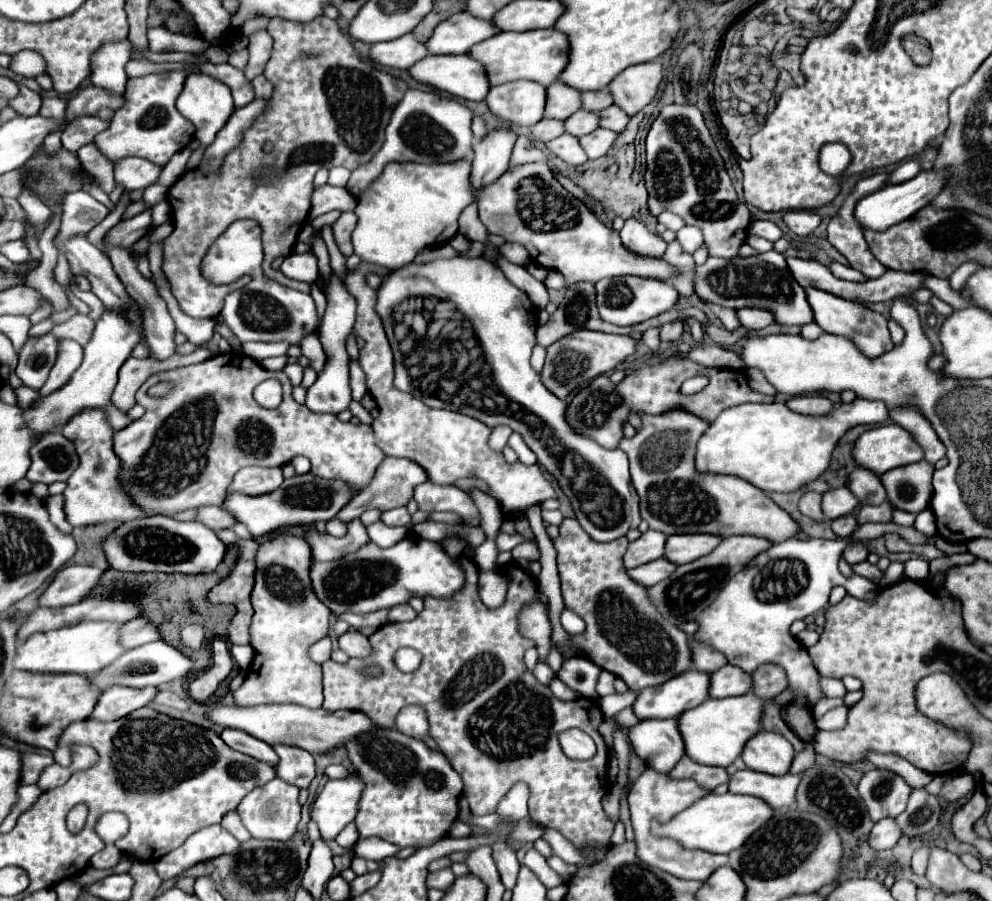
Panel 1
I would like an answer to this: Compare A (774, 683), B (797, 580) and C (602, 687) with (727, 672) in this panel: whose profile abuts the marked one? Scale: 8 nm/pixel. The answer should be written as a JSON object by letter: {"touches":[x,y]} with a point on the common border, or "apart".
{"A":{"touches":[751,683]},"B":{"touches":[739,668]},"C":"apart"}

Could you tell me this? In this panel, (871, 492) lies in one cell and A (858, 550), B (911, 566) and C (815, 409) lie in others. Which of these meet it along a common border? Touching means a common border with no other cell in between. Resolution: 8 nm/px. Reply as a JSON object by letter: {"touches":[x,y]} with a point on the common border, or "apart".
{"A":"apart","B":"apart","C":"apart"}

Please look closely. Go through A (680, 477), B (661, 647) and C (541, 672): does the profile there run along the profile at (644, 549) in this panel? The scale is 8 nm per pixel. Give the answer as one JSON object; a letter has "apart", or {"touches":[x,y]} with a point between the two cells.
{"A":{"touches":[658,530]},"B":{"touches":[623,556]},"C":"apart"}

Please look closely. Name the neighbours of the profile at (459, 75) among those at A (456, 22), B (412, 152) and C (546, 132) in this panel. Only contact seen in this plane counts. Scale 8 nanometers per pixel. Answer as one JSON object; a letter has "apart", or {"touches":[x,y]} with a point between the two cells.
{"A":{"touches":[448,54]},"B":{"touches":[432,88]},"C":"apart"}

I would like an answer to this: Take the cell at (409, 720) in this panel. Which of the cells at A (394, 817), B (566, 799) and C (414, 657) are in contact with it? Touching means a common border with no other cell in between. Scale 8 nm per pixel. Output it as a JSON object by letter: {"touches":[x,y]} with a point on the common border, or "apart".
{"A":{"touches":[407,734]},"B":{"touches":[418,706]},"C":"apart"}

